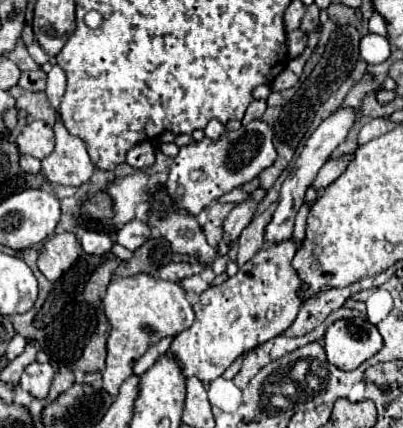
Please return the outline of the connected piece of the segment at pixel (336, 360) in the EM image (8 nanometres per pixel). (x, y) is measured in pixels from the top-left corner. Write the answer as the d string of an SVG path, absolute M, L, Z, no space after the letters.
M339 319L325 333L327 361L343 371L357 369L383 349L383 337L367 319Z

